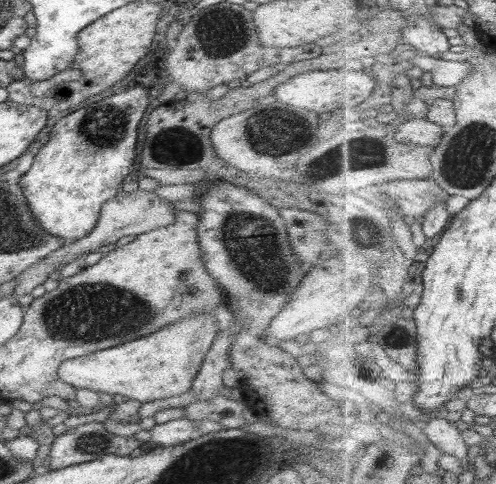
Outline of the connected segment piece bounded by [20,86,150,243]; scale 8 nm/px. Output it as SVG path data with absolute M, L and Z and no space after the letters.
M138 86L72 114L62 114L53 126L48 142L20 180L35 220L51 236L71 243L86 237L98 225L102 206L115 198L122 184L136 172L138 124L149 104L146 88Z

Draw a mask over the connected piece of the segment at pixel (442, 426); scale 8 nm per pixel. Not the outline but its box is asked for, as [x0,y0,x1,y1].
[428,418,470,458]

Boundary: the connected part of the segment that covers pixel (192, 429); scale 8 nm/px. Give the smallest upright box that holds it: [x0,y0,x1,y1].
[150,417,198,447]

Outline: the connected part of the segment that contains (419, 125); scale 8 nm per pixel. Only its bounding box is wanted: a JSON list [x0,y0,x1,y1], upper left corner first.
[396,118,447,146]

